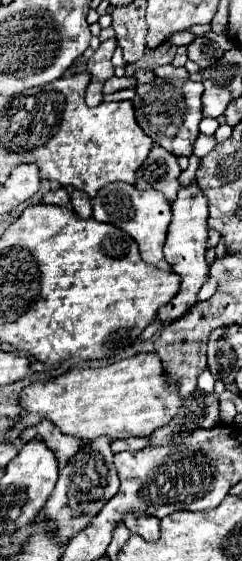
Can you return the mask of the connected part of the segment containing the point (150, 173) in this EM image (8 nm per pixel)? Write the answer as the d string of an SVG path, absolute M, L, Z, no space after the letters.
M154 146L144 164L136 172L136 188L138 190L154 188L162 192L170 202L174 202L176 192L180 188L178 176L180 176L178 158L174 154L168 154L168 150L164 150L162 146Z

